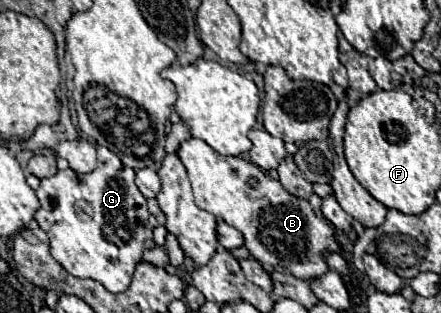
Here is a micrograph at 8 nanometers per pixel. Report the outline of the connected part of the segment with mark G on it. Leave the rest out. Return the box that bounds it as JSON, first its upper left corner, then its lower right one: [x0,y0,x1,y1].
[35,148,153,294]

